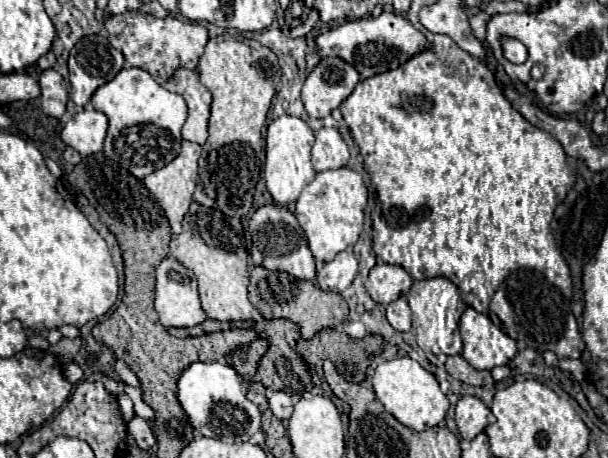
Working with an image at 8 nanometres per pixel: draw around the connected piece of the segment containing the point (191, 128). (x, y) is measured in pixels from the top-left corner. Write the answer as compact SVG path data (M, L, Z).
M178 68L174 76L164 84L164 88L174 94L180 94L188 104L188 118L186 124L182 126L182 138L202 146L208 138L212 94L200 84L198 72Z

